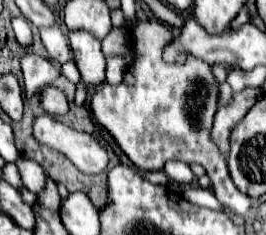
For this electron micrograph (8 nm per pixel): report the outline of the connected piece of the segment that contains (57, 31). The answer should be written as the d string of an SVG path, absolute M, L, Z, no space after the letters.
M53 24L53 26L49 26L49 28L43 28L43 30L39 30L39 34L41 34L43 46L45 46L47 52L49 52L49 58L53 58L53 60L57 60L57 62L61 62L61 64L65 64L65 62L71 58L67 36L65 36L65 32L61 30L59 24Z

